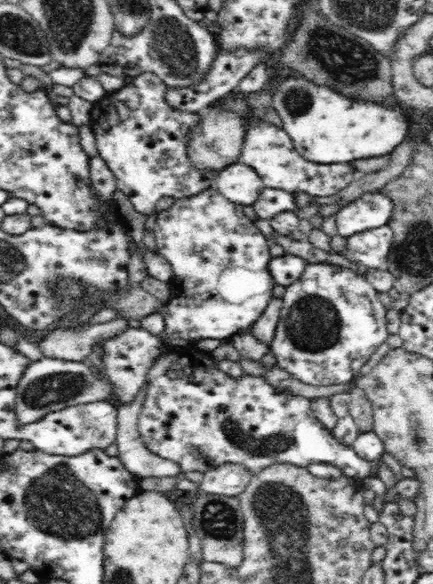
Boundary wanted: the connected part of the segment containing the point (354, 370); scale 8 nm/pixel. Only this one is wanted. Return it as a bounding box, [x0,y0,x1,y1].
[269,260,386,386]

